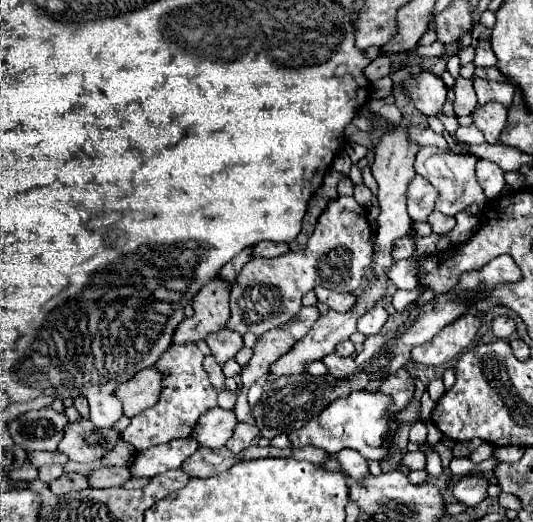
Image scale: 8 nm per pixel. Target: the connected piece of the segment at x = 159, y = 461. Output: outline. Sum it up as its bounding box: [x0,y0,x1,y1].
[130,439,198,477]

